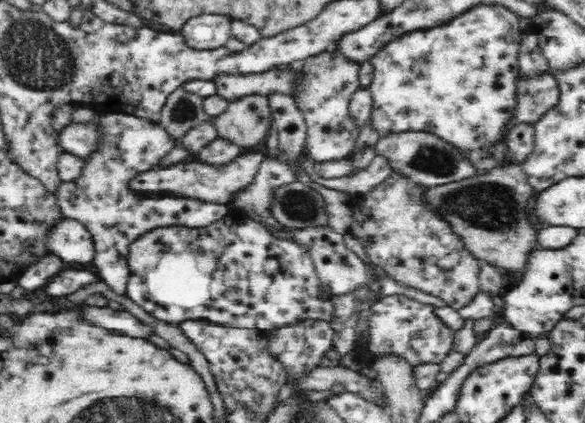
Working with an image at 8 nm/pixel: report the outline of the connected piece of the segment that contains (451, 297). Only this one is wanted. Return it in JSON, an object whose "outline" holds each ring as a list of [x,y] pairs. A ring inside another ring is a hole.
{"outline":[[[392,172],[376,188],[362,194],[361,208],[352,212],[356,222],[349,233],[362,243],[371,264],[389,278],[402,286],[419,288],[420,292],[444,300],[453,310],[460,310],[481,290],[480,260],[466,251],[448,223],[422,203],[421,192],[424,186],[414,185]]]}

